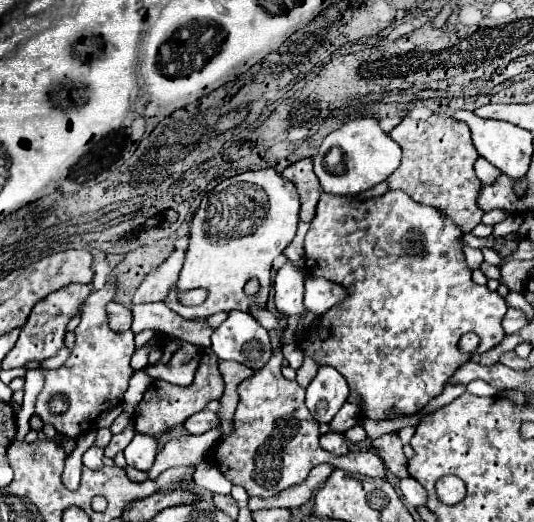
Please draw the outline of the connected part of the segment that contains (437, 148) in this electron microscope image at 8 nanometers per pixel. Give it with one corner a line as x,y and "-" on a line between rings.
433,114
429,120
413,120
405,118
397,128
389,134
403,150
403,158
399,168
387,178
391,190
403,190
415,202
421,204
423,190
435,194
435,198
443,200
443,204
461,198
461,206
433,206
445,212
455,224
461,226
463,232
471,232
477,224
481,224
481,216
485,214
477,206
477,196
481,182
475,176
475,162
479,154
475,152
471,130
467,124
455,120
453,116
437,116

